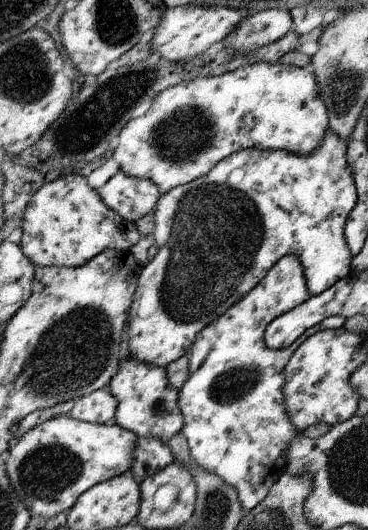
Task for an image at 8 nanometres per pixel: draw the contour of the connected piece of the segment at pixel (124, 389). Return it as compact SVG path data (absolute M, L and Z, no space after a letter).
M128 354L119 374L109 387L121 401L117 422L142 438L156 436L168 442L185 427L185 416L180 406L180 391L169 382L165 367L138 362L133 355Z

